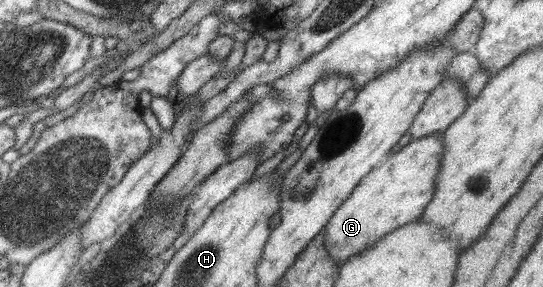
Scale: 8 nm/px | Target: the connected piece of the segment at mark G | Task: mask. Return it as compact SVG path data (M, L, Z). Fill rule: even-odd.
M442 132L412 138L398 152L389 154L380 166L372 168L369 174L358 181L324 227L324 248L332 260L341 264L346 258L375 244L382 236L420 216L434 193L438 165L444 149L442 139Z

